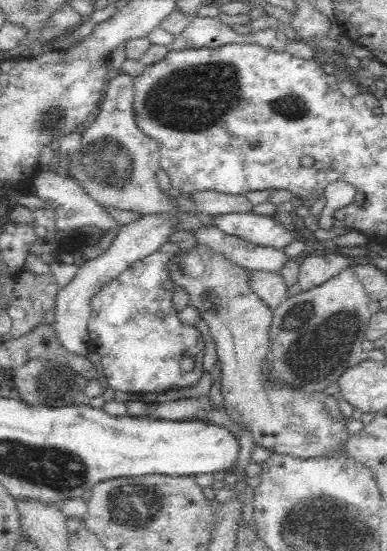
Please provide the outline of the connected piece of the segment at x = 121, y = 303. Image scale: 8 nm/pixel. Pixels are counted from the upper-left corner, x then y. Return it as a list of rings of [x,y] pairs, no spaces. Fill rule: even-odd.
[[[165,242],[157,252],[131,264],[131,268],[121,272],[115,280],[107,282],[101,290],[97,290],[93,298],[91,318],[89,318],[89,336],[101,356],[105,382],[109,382],[109,388],[113,388],[117,394],[121,392],[129,392],[135,396],[155,394],[155,392],[163,394],[167,390],[181,390],[181,388],[195,386],[203,376],[205,340],[201,338],[201,332],[197,332],[195,326],[183,326],[183,322],[179,320],[179,312],[173,306],[173,292],[179,286],[171,282],[167,274],[167,266],[175,258],[175,254],[179,254],[179,248],[171,242]],[[185,356],[195,358],[195,370],[189,374],[181,372],[181,360]]]

